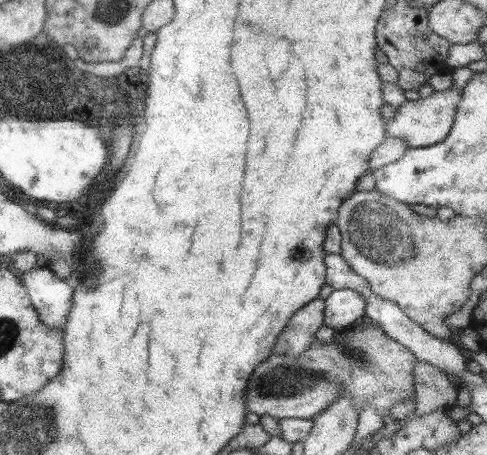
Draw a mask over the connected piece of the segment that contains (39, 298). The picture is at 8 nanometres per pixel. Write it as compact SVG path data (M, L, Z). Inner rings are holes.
M35 266L22 272L19 282L26 289L38 320L45 328L63 330L73 295L67 280L58 278L46 266Z

